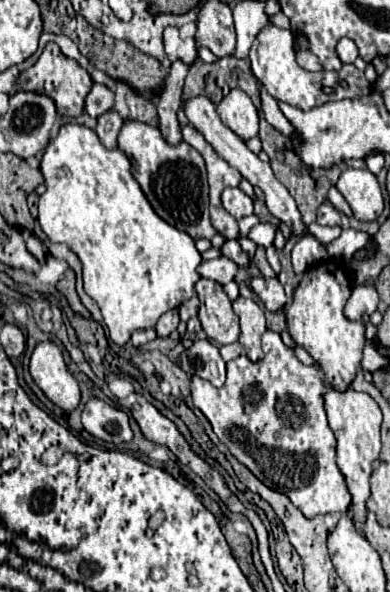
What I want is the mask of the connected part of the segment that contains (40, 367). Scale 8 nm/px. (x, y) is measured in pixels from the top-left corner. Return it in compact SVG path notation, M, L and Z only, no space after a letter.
M39 342L29 360L29 374L45 396L63 410L77 408L81 400L79 384L67 370L61 350L53 342Z

